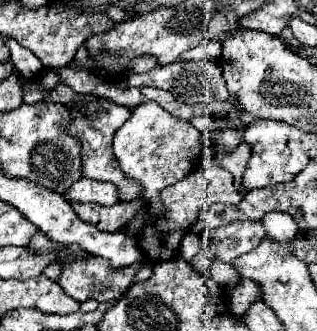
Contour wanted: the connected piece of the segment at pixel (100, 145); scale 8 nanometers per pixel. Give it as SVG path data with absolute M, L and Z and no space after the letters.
M97 100L97 102L75 102L71 106L67 106L71 110L71 116L73 116L73 122L69 126L69 132L73 136L77 136L83 144L81 148L81 160L83 160L83 176L87 178L93 178L93 180L101 180L101 182L111 182L119 188L119 198L123 202L131 202L135 198L141 196L141 190L139 190L139 184L131 178L127 178L117 160L115 160L115 154L111 150L111 144L113 144L113 134L119 130L119 126L123 126L129 116L131 116L131 110L125 108L125 106L119 106L119 104L113 104L113 102L107 102L107 100Z

